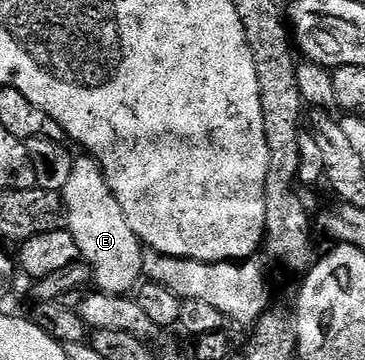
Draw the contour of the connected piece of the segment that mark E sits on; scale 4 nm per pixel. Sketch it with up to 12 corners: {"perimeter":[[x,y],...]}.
{"perimeter":[[75,158],[65,229],[96,291],[130,295],[145,247],[103,170]]}

